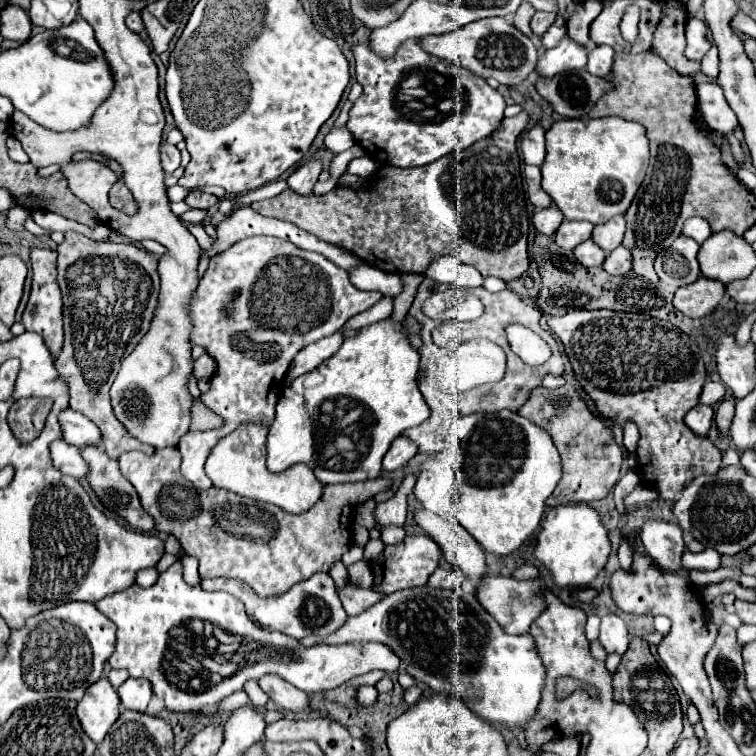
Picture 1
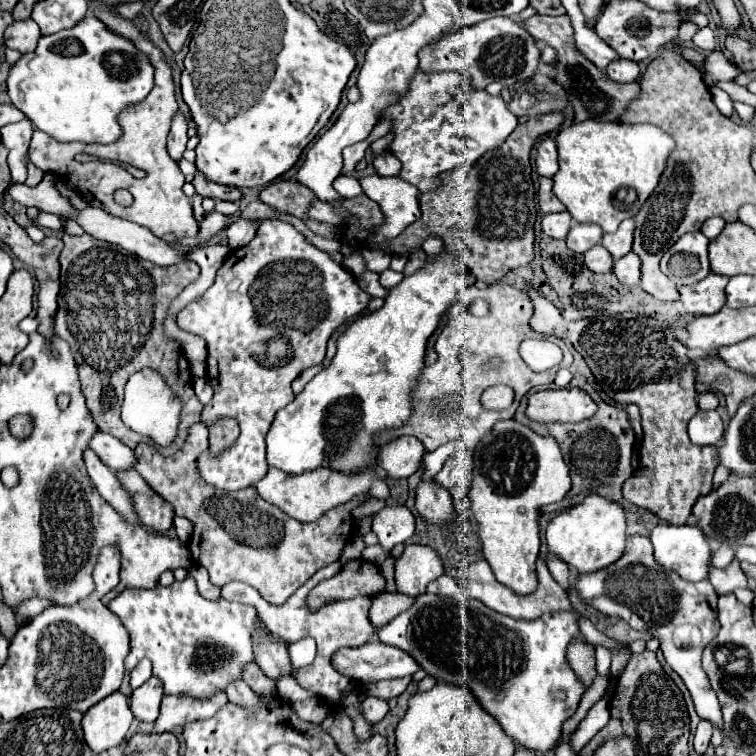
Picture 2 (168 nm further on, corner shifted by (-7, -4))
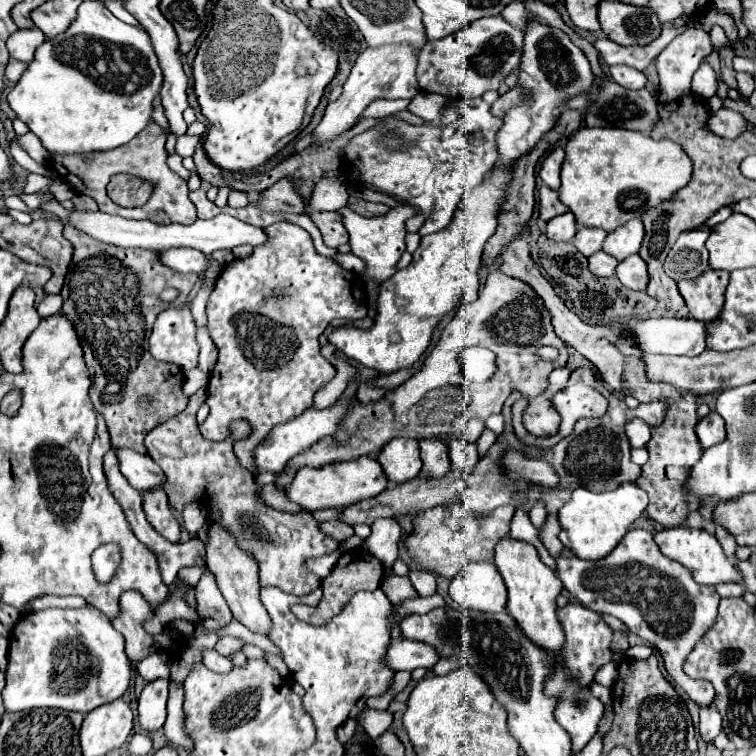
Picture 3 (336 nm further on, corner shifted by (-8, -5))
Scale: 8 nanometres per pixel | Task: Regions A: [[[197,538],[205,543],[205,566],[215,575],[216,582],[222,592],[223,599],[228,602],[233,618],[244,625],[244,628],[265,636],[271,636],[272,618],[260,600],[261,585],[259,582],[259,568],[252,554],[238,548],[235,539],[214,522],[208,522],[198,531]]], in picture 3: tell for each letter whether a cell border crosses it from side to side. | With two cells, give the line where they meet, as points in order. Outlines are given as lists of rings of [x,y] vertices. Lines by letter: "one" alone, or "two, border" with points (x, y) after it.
A: one

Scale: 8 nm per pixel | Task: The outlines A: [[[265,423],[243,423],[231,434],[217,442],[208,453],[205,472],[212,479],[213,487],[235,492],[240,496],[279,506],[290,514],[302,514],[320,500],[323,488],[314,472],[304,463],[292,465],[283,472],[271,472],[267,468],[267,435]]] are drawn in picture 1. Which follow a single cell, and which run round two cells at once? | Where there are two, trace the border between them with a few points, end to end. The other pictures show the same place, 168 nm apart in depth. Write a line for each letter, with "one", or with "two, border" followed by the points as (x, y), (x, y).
A: one

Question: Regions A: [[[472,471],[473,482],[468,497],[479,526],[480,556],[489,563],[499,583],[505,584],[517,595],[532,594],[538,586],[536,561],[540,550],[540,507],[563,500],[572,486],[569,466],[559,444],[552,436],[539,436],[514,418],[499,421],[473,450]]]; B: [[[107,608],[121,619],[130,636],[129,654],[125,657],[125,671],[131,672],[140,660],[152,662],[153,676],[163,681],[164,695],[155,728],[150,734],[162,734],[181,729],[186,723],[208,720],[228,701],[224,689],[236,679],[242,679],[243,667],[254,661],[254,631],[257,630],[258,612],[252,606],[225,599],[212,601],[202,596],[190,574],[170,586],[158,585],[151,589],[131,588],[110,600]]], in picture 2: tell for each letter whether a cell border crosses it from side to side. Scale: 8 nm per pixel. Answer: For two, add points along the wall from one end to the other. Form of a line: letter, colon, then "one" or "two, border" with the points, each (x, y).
A: one
B: two, border (223, 691), (216, 690), (205, 698), (196, 698), (189, 694), (164, 693)

